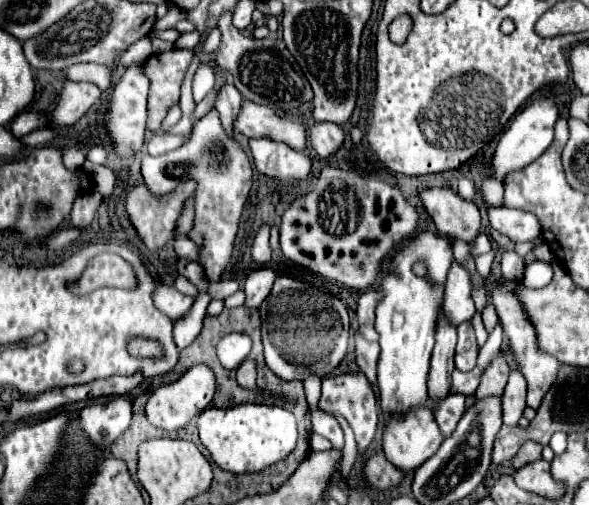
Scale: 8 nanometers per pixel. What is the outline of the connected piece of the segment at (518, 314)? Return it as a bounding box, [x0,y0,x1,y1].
[492,283,560,409]

